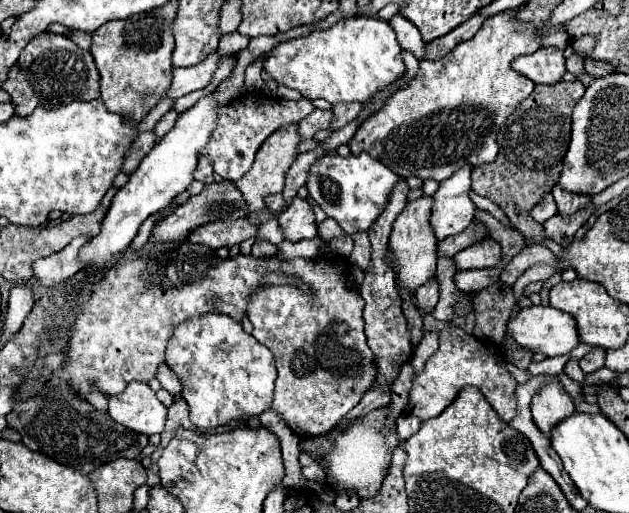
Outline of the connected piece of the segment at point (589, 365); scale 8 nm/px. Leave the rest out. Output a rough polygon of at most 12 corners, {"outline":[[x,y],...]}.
{"outline":[[604,349],[586,353],[580,359],[582,371],[592,371],[604,367]]}

